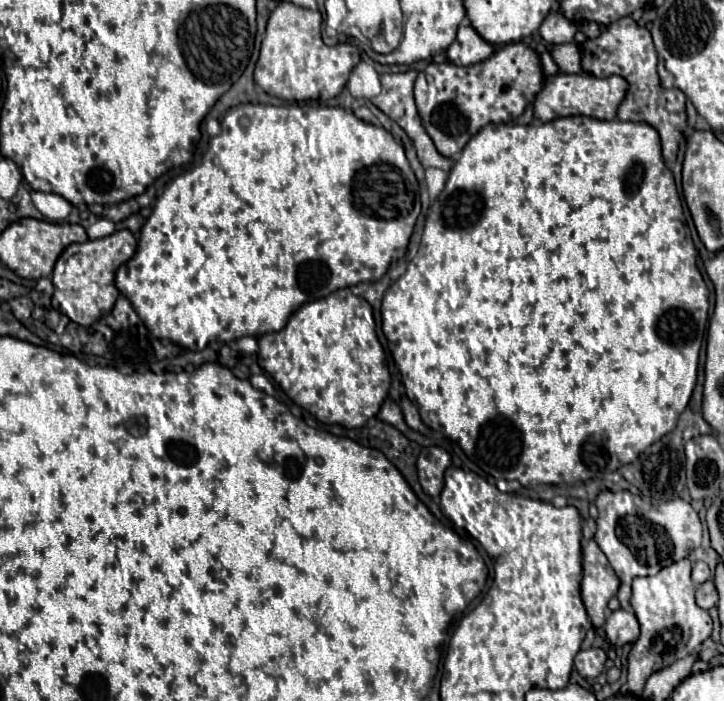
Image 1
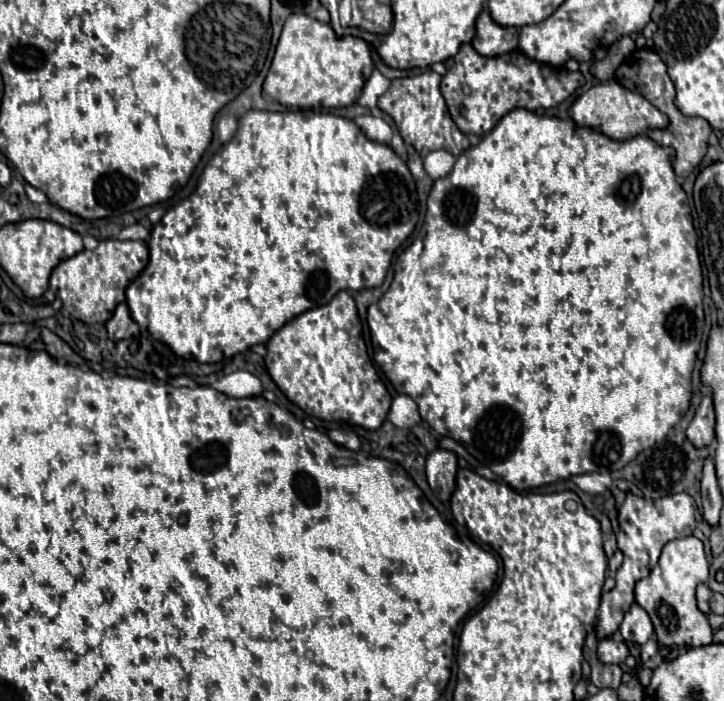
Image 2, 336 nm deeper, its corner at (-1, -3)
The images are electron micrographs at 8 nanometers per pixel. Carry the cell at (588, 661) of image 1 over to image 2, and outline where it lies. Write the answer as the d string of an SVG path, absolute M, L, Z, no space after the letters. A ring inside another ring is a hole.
M619 636L603 638L597 648L597 658L601 664L621 664L627 658L627 654L629 650Z

